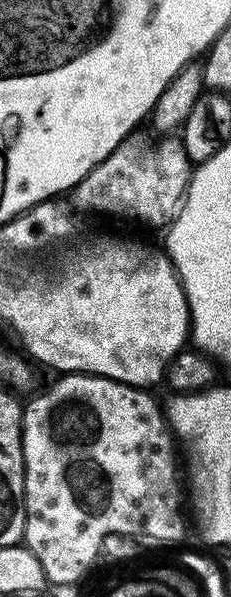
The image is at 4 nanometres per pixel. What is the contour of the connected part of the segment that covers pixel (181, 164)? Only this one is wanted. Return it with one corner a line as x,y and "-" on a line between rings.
140,133
128,135
105,161
101,161
70,192
69,198
79,211
96,211
99,215
116,215
132,219
147,227
166,228
178,215
187,186
191,183
193,164
185,153
179,137
163,137
160,143
150,143

